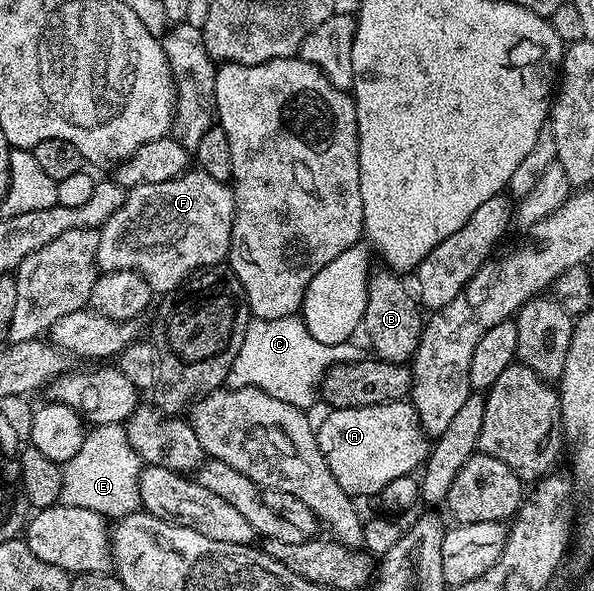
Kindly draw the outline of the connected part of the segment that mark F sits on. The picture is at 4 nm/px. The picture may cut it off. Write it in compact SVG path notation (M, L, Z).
M188 170L169 182L149 182L127 192L121 210L98 229L99 245L95 263L103 272L133 270L149 282L152 293L170 294L189 276L210 269L228 259L231 251L231 231L235 217L235 194L224 181L209 178L201 170Z

